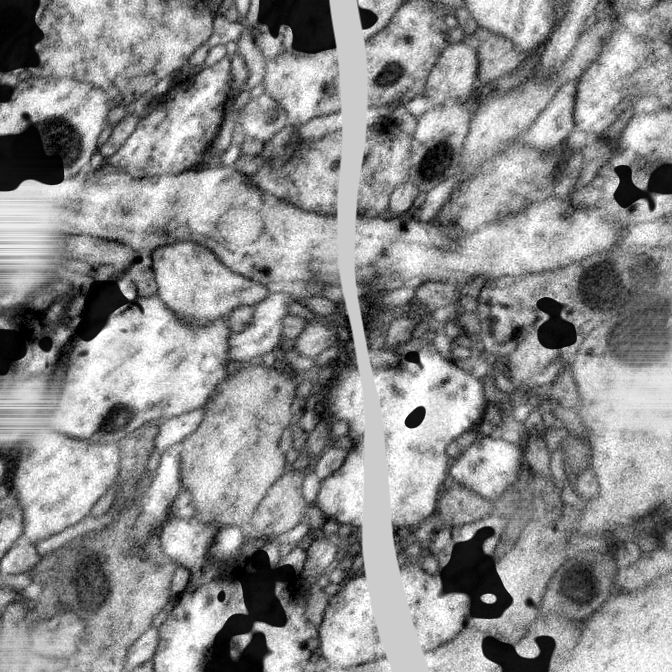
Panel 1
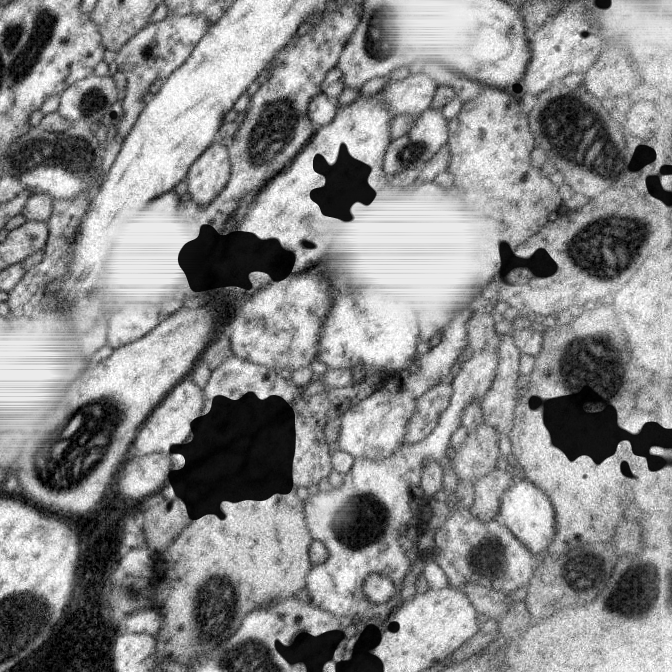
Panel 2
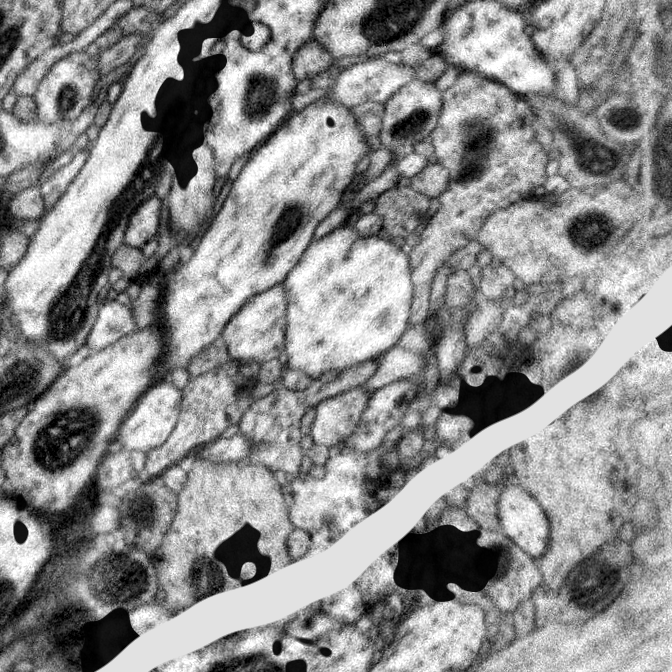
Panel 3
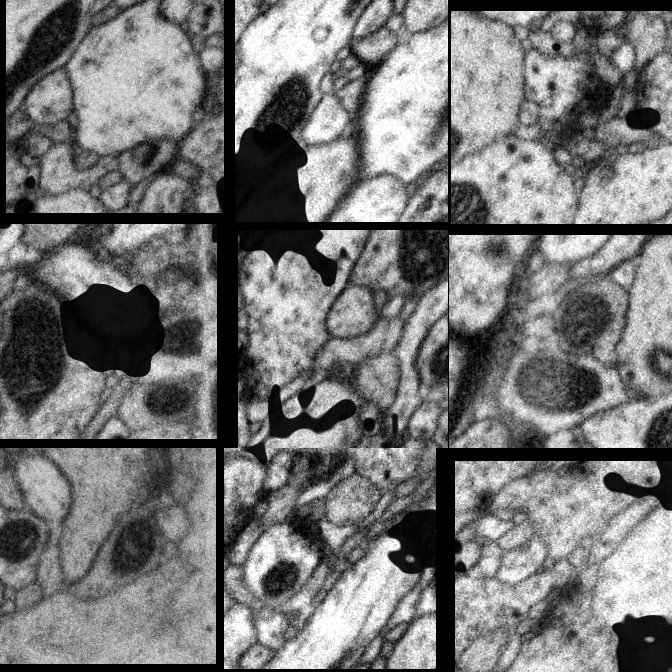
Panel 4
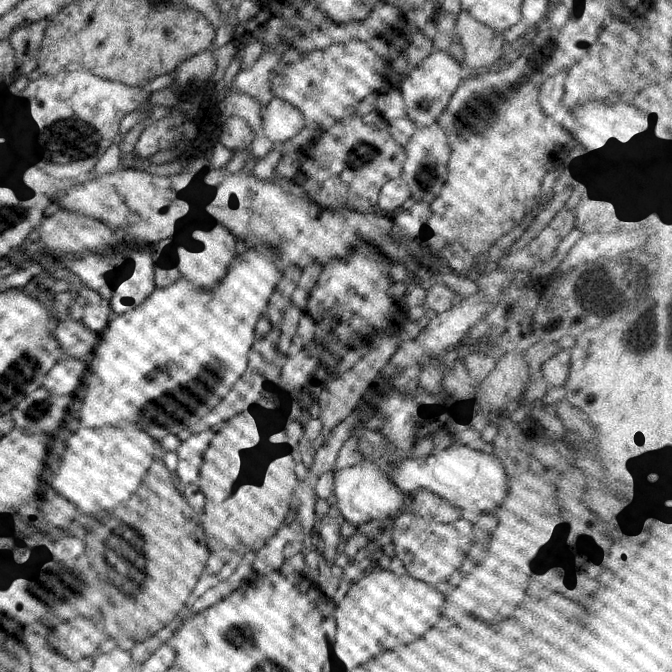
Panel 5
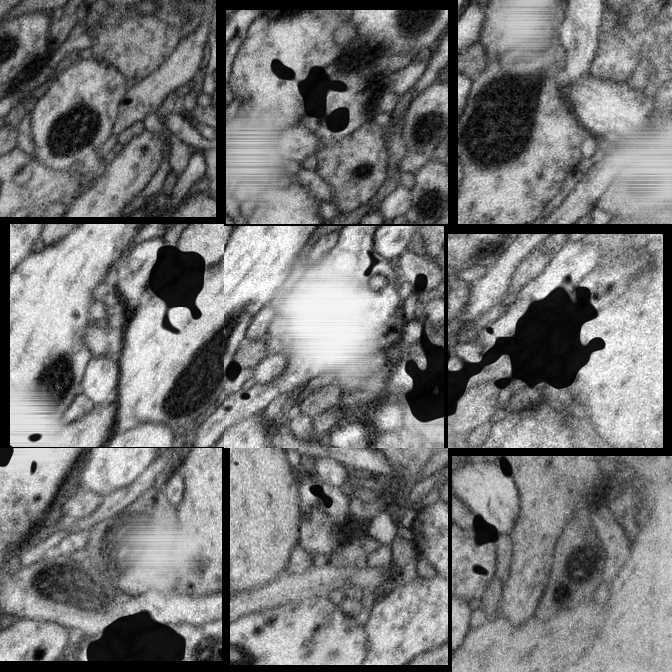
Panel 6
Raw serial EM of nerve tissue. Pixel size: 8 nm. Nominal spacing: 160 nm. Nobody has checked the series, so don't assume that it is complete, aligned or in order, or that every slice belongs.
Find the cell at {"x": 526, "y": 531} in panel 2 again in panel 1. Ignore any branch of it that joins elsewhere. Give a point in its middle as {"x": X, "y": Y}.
{"x": 492, "y": 465}

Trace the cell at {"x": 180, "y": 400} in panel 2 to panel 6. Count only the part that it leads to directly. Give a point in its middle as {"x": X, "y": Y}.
{"x": 118, "y": 455}

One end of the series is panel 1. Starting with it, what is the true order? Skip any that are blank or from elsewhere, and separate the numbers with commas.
1, 5, 6, 4, 3, 2

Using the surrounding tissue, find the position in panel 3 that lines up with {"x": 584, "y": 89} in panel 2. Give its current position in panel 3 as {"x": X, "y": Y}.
{"x": 571, "y": 84}

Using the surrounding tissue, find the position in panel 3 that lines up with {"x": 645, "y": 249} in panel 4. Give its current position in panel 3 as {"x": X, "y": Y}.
{"x": 188, "y": 455}

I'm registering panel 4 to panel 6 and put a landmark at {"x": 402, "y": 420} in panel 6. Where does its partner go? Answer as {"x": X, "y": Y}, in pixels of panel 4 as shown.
{"x": 198, "y": 182}

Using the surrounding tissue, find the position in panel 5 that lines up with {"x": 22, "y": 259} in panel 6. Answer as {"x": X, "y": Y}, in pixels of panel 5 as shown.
{"x": 22, "y": 244}

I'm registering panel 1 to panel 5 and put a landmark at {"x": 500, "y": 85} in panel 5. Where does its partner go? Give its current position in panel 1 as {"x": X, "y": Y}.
{"x": 524, "y": 83}

